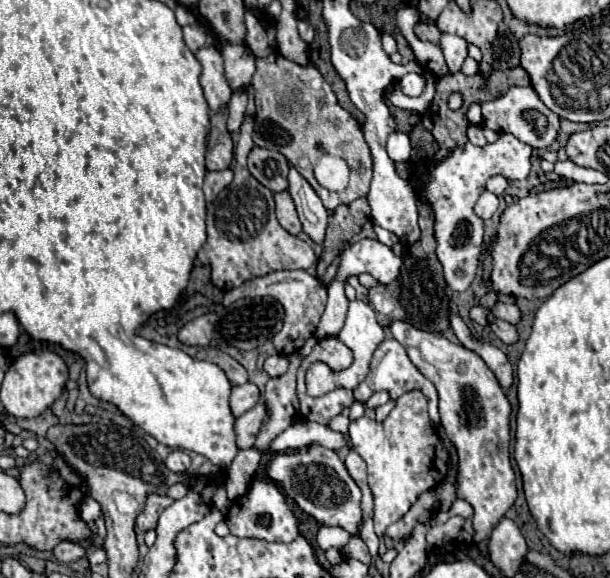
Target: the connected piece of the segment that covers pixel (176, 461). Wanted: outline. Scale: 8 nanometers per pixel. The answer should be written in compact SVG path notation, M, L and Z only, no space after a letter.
M174 450L174 452L170 452L168 454L168 458L164 460L164 464L166 464L166 468L170 470L170 472L186 472L188 468L190 468L190 460L182 460L182 450Z

